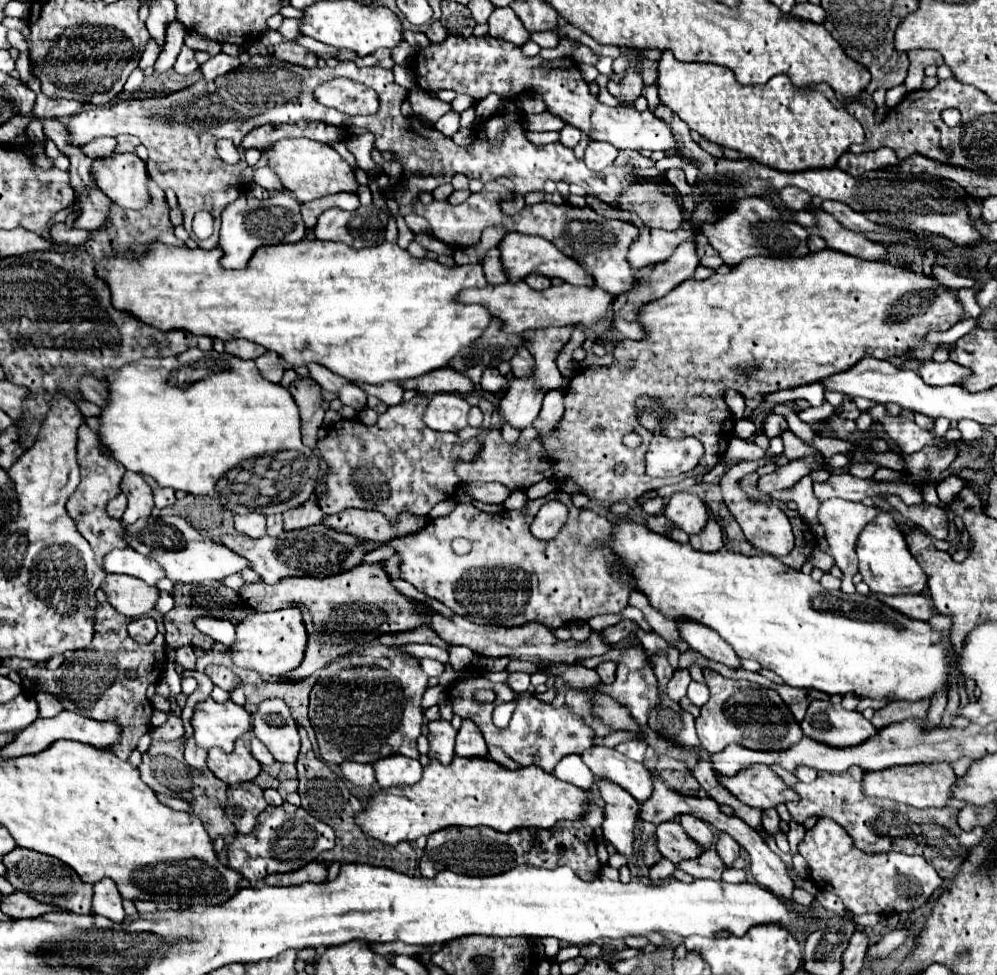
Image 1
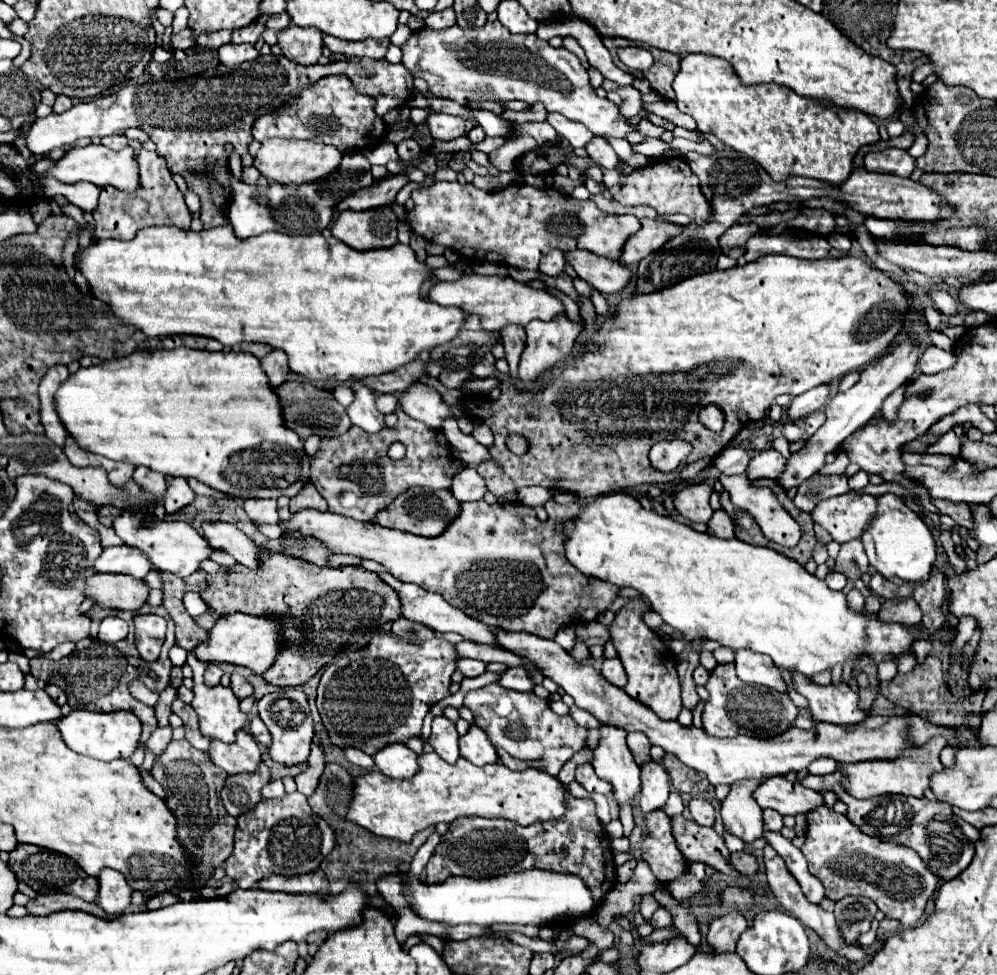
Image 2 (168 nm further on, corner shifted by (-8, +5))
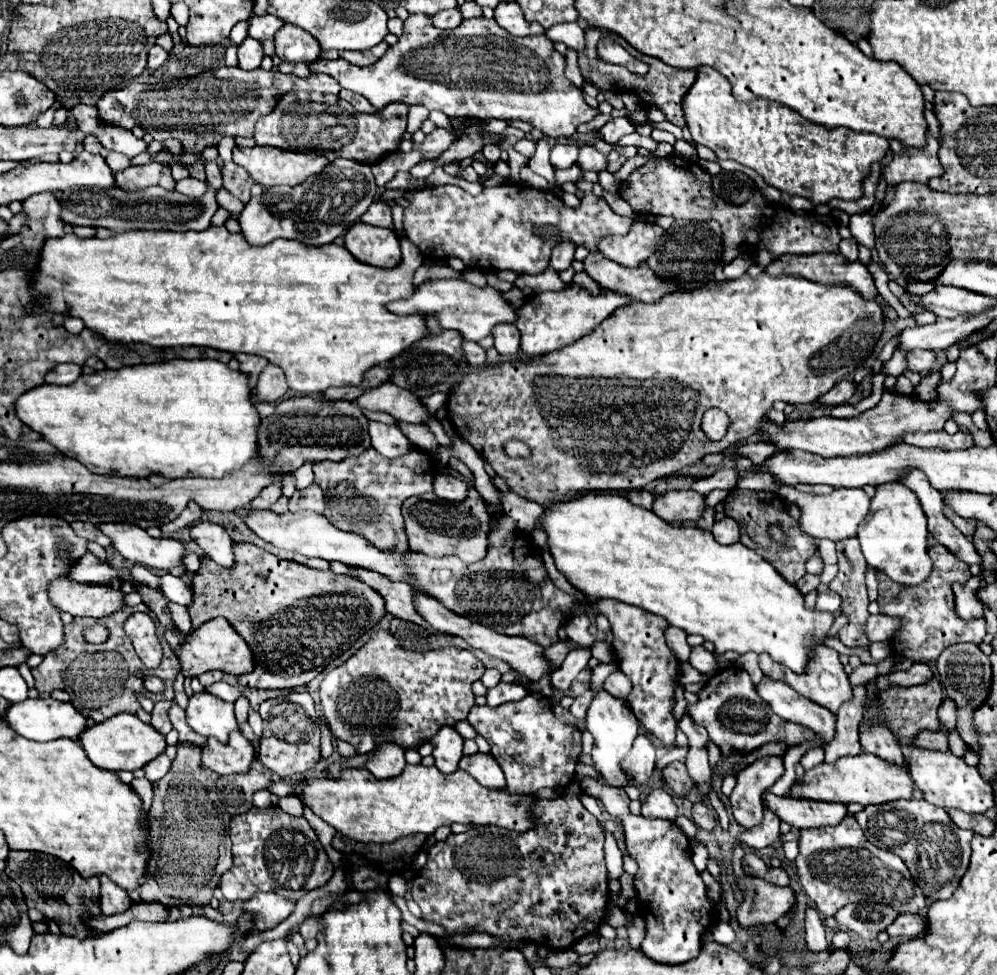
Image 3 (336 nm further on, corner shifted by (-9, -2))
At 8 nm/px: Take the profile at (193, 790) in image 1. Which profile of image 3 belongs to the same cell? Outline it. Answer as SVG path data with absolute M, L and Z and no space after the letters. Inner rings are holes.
M187 750L177 752L171 772L157 782L153 806L149 810L151 860L147 864L147 880L139 888L143 902L159 902L165 906L209 904L221 876L233 866L227 812L219 812L215 782L219 774L203 768L201 760L189 756Z

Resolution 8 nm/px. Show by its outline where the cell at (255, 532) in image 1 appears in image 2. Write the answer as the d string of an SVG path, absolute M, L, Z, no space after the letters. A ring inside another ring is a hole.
M250 499L244 501L244 511L254 523L280 523L274 499Z

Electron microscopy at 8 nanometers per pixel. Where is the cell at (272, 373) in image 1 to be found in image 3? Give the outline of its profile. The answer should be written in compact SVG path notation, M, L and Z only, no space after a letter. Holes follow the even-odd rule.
M267 364L267 368L259 376L255 396L261 402L277 402L285 392L287 392L287 382L283 370L275 364Z

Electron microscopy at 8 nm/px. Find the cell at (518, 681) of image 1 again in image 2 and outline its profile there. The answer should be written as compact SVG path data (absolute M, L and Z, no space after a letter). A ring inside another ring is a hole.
M514 667L508 669L506 673L502 673L496 681L498 685L502 685L504 689L512 689L512 691L532 691L532 681L528 677L528 673L522 667Z

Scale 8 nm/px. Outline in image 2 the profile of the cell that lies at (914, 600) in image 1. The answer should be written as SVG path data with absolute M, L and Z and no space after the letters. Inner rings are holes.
M888 599L882 603L882 607L878 611L878 619L882 623L892 621L892 623L900 623L906 627L914 627L920 623L922 613L918 609L918 603L914 603L914 599L904 599L904 601Z

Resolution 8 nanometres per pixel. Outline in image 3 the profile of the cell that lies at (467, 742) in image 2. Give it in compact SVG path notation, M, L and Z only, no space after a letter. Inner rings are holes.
M477 752L471 756L463 756L459 762L459 768L469 772L479 784L487 788L505 788L503 770L499 768L499 764L493 760L491 754Z

